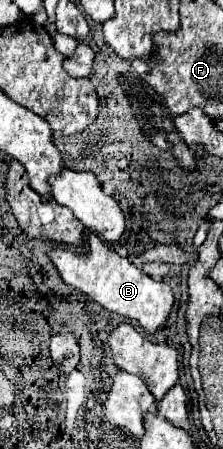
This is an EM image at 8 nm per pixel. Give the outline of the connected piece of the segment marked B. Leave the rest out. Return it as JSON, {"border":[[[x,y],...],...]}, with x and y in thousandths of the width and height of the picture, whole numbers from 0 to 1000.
{"border":[[[399,519],[390,537],[390,563],[327,563],[300,550],[229,555],[211,559],[229,586],[247,590],[265,617],[327,644],[399,657],[426,675],[444,675],[462,688],[605,710],[623,724],[641,724],[641,737],[704,737],[767,684],[776,684],[776,648],[731,626],[686,626],[668,612],[650,612],[632,599],[614,599],[578,577],[525,568],[489,546],[471,546],[426,519]]]}

